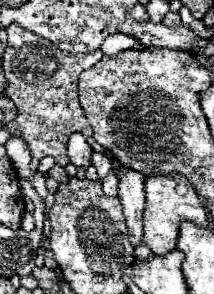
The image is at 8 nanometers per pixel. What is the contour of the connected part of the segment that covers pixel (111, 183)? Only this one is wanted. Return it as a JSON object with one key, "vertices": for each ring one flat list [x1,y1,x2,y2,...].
{"vertices":[[108,172,108,176,102,180,102,190,106,196,116,196,116,188,118,188,118,178,114,172]]}

